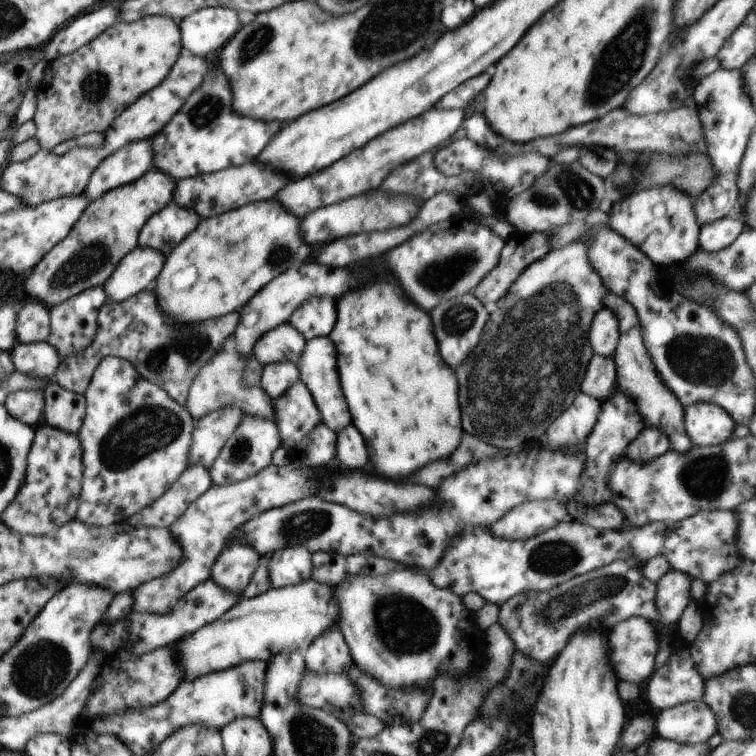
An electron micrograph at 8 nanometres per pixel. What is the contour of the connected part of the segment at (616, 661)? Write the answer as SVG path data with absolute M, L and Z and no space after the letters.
M630 617L630 620L619 622L608 634L610 646L612 646L612 664L618 672L620 680L630 680L636 684L642 684L648 680L656 670L655 660L659 650L659 634L655 622L646 617Z

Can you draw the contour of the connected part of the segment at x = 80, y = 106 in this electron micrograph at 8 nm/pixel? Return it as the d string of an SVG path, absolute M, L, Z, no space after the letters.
M154 15L141 18L138 22L116 22L76 52L49 62L46 76L36 88L37 106L33 117L37 128L35 139L42 149L52 151L56 144L65 140L86 133L105 133L136 99L168 76L181 51L181 32L175 20L166 15Z

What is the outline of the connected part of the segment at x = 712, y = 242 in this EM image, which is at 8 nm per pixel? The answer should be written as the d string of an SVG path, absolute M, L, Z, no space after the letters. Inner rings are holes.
M724 217L699 228L699 246L706 252L718 252L730 246L746 228L744 222Z

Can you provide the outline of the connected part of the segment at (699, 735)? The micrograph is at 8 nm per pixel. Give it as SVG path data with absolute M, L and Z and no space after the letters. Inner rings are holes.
M704 699L656 713L656 736L679 743L706 743L718 733L717 718Z

